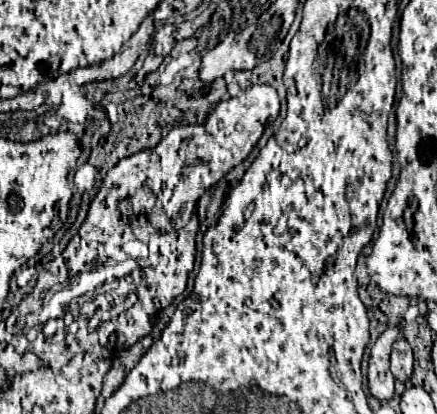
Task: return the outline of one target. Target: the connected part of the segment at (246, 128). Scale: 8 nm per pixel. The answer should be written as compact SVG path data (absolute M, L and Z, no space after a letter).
M252 85L250 89L242 91L240 95L218 103L218 107L212 111L212 115L206 119L204 125L188 125L188 127L174 127L154 149L144 149L136 155L124 157L112 167L98 193L92 197L88 213L84 223L78 229L78 237L74 239L86 239L78 247L90 249L90 227L92 227L92 249L114 249L114 235L128 235L126 239L142 239L150 243L152 239L158 239L156 229L148 223L146 217L138 217L136 223L130 225L126 217L118 215L118 203L122 199L134 197L136 189L148 189L152 191L158 201L162 203L166 217L170 221L176 221L180 217L180 209L188 201L198 201L202 191L208 191L212 185L216 185L232 167L240 165L252 147L262 137L268 123L272 123L278 117L280 111L280 99L274 87L270 85Z

